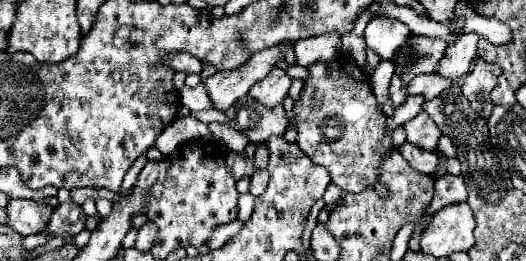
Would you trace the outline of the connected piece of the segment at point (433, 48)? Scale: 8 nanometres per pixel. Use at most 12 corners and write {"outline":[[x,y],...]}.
{"outline":[[413,33],[415,56],[392,58],[407,84],[434,72],[446,48],[444,40]]}

